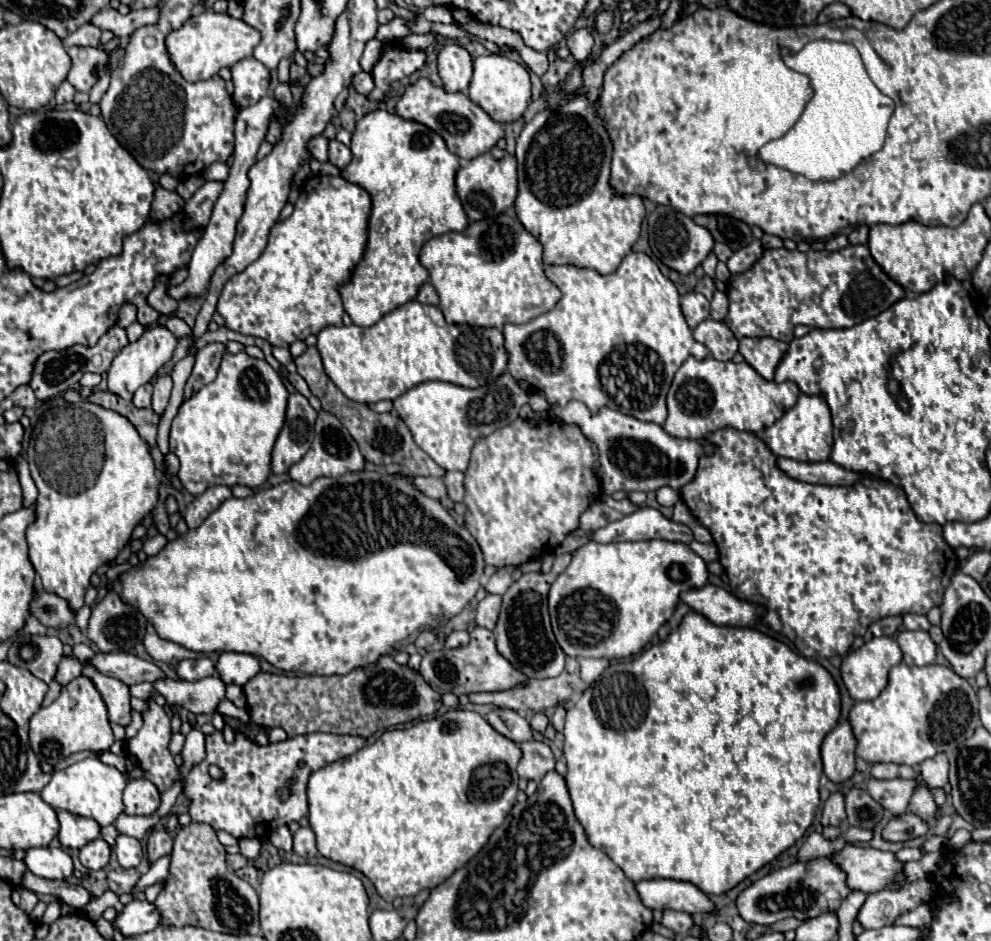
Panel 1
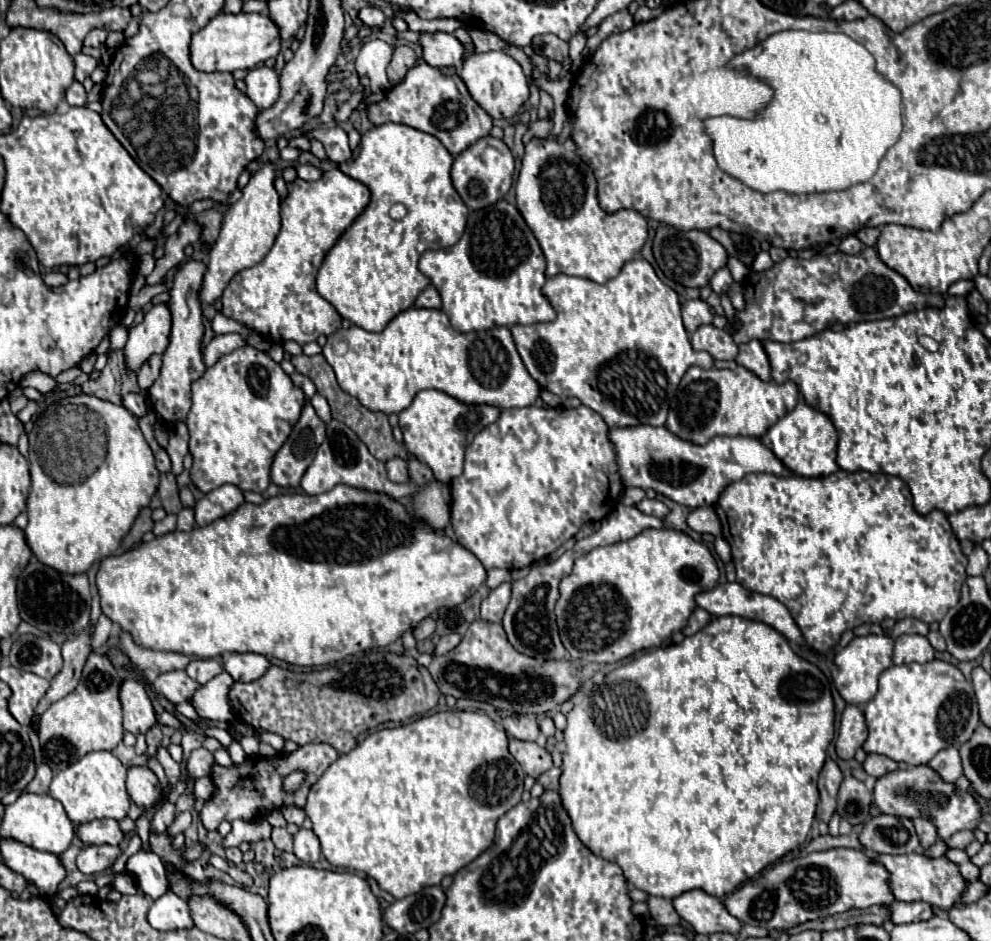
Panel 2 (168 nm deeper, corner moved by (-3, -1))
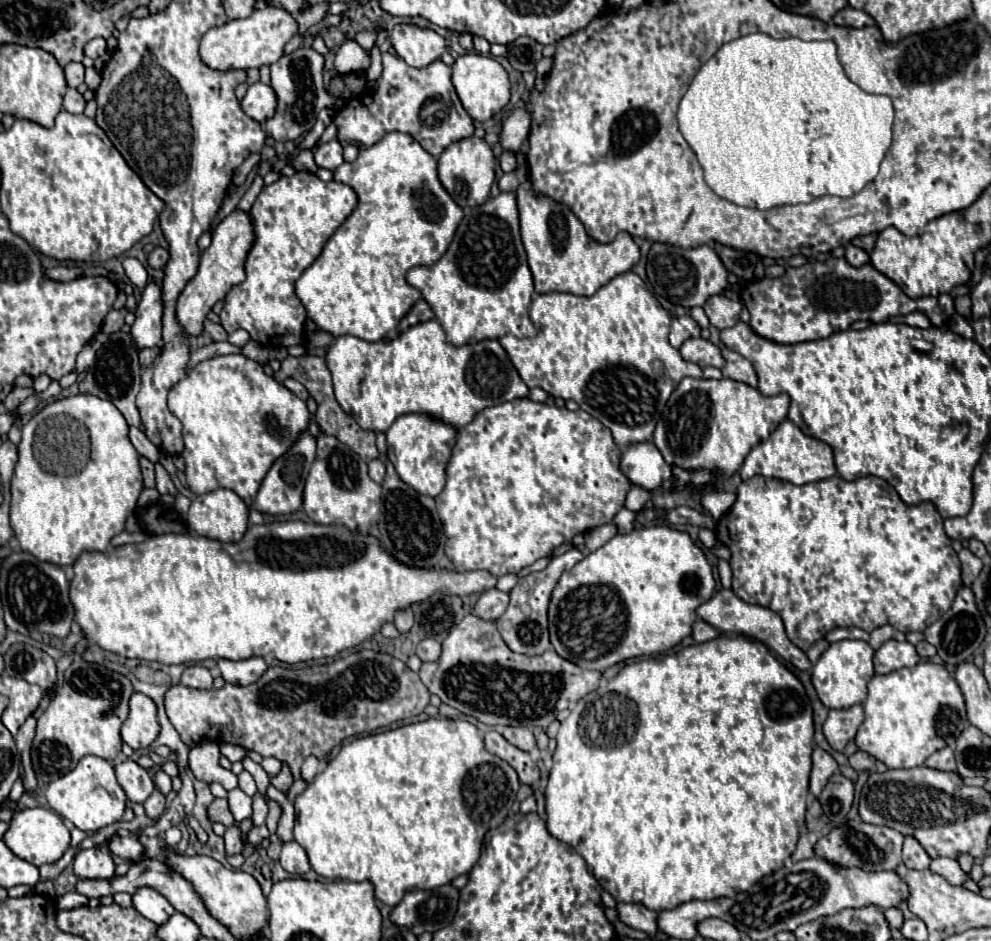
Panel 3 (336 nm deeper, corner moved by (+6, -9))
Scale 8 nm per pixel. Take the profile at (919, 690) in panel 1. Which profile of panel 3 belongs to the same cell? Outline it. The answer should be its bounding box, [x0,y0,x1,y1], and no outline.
[856,661,968,769]

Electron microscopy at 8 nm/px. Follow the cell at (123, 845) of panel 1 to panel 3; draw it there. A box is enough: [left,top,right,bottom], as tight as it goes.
[134,887,176,925]

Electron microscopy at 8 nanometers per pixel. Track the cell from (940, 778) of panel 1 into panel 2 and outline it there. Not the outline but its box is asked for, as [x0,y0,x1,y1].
[929,747,963,783]

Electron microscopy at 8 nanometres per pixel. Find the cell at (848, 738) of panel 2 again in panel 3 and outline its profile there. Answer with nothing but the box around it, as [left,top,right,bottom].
[824,705,864,751]

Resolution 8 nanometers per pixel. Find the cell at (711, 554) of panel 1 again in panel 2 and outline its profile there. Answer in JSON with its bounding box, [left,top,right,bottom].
[713,537,731,563]

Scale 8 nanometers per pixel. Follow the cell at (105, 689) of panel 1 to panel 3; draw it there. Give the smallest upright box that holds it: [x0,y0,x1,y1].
[122,693,160,749]

